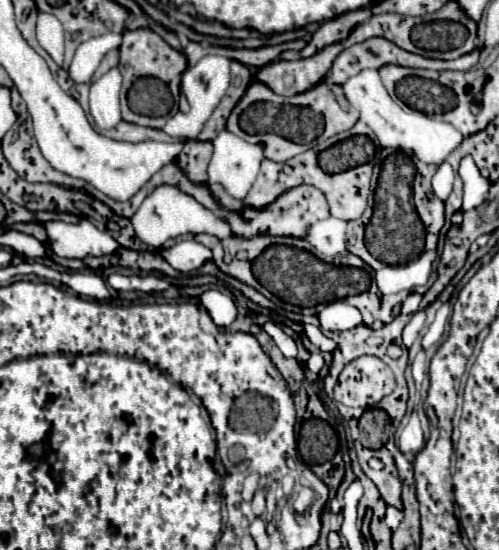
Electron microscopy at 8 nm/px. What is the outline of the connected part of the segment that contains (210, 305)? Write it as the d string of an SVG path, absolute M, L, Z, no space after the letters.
M209 291L203 297L205 299L201 303L205 305L207 313L211 315L211 319L215 321L217 327L227 327L237 317L235 301L231 297L227 297L227 295L223 295L221 291Z

